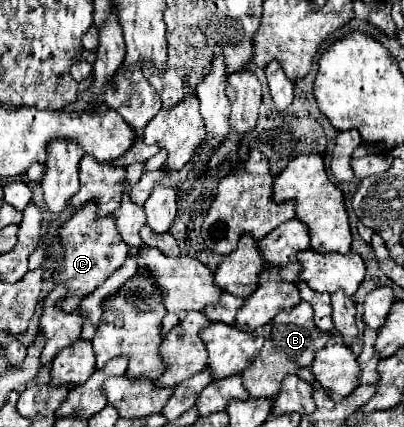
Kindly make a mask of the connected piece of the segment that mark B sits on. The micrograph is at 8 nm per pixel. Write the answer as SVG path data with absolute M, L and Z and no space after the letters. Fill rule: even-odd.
M301 301L299 305L295 305L291 311L279 311L279 315L275 315L275 319L259 329L253 331L253 335L261 335L265 339L259 355L253 357L253 361L249 363L249 367L241 373L243 377L243 385L249 391L249 397L253 399L273 399L279 393L281 381L285 375L289 373L297 373L297 369L301 367L311 367L313 359L315 359L315 351L323 349L329 333L321 333L315 323L313 323L313 311L309 307L309 303Z

